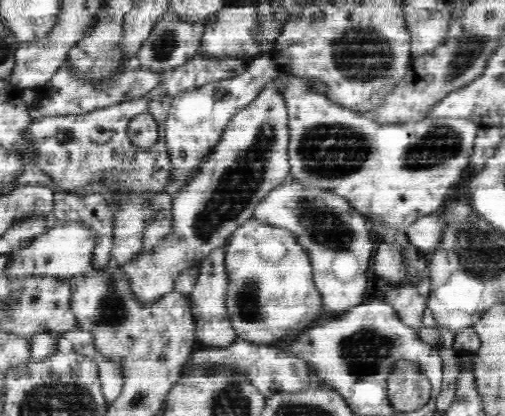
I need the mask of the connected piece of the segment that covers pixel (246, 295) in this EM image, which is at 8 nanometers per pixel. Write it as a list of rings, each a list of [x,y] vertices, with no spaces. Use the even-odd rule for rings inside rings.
[[[253,217],[240,226],[228,242],[226,256],[228,284],[225,296],[225,310],[229,322],[235,329],[237,338],[275,344],[285,336],[294,336],[302,329],[320,320],[318,305],[321,295],[314,283],[311,252],[295,232],[280,225],[265,224]]]

